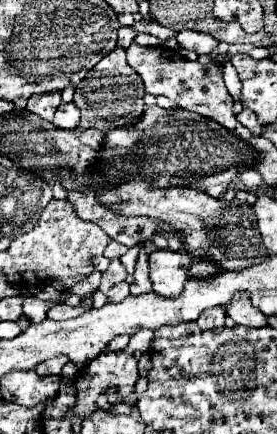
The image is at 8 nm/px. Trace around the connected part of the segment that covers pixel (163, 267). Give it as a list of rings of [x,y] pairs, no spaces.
[[[153,250],[149,254],[149,278],[153,292],[165,298],[177,298],[189,278],[191,256],[185,252]]]

